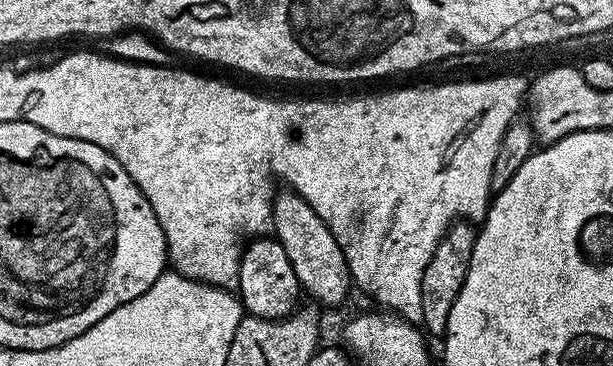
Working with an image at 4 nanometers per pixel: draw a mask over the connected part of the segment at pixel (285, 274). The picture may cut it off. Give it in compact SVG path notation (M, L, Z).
M258 238L246 244L245 252L241 255L241 269L237 275L235 288L244 311L250 316L281 320L299 304L297 301L299 285L295 278L295 270L291 270L287 250L283 250L283 246L276 238Z

